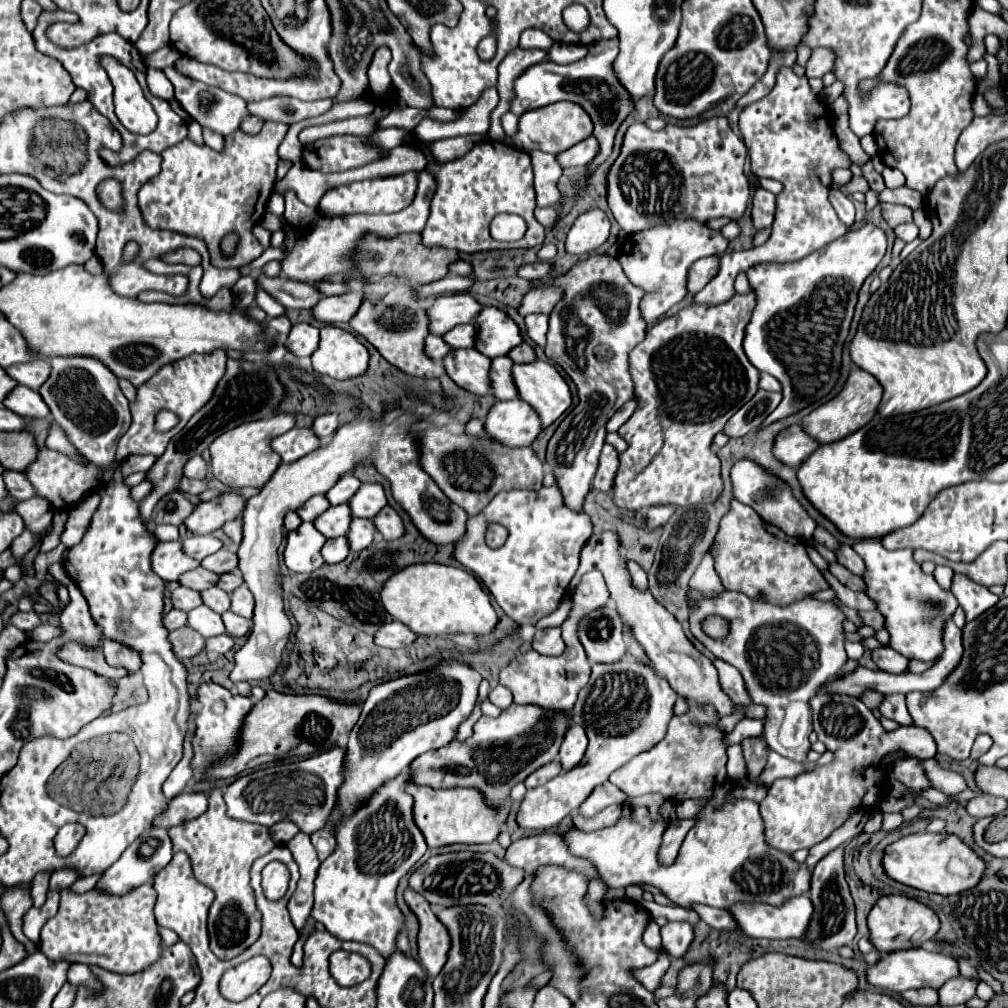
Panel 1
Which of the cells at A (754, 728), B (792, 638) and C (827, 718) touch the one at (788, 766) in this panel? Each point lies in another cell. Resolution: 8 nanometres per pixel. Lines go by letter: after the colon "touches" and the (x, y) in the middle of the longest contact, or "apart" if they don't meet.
A: apart
B: touches (783, 756)
C: touches (786, 776)

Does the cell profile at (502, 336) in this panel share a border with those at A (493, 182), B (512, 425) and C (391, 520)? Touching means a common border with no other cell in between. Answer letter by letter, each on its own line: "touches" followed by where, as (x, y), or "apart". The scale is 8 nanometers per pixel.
A: apart
B: apart
C: apart

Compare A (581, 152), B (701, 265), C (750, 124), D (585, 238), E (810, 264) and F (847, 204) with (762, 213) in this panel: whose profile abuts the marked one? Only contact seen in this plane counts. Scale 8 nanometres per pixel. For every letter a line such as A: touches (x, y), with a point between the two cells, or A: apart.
A: apart
B: apart
C: touches (774, 212)
D: apart
E: apart
F: apart

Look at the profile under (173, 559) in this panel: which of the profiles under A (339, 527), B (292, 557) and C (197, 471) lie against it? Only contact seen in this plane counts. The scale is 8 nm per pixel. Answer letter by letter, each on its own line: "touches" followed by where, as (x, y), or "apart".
A: apart
B: apart
C: apart

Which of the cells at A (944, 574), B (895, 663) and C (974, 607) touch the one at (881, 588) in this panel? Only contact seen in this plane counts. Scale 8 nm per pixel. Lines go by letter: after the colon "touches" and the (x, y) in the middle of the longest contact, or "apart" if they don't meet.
A: touches (939, 584)
B: touches (898, 652)
C: touches (955, 597)

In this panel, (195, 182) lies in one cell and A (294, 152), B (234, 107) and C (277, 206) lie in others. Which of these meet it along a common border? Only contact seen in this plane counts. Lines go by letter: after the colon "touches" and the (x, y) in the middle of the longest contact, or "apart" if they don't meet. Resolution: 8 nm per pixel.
A: touches (281, 142)
B: touches (232, 132)
C: touches (267, 201)

